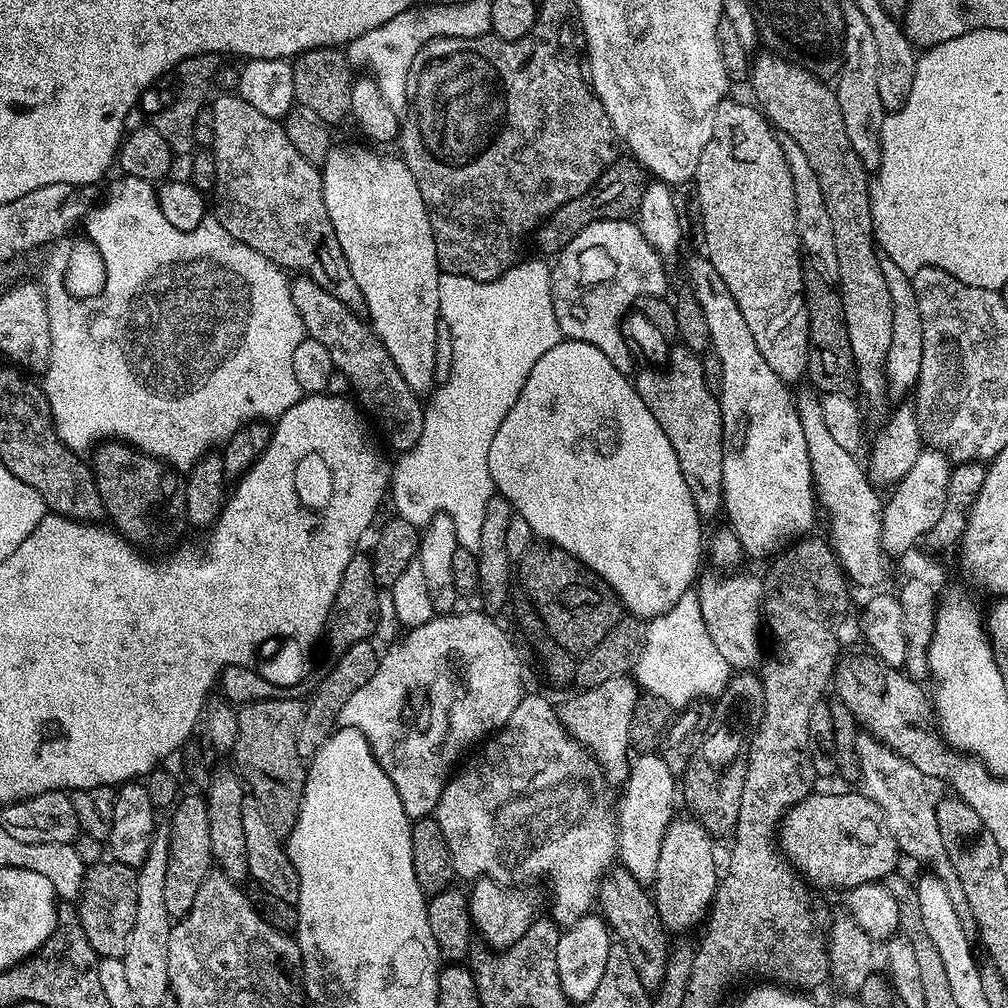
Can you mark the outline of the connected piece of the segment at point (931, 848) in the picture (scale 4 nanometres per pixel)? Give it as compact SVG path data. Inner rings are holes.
M864 730L856 737L856 752L860 756L860 780L866 795L884 811L888 829L894 834L896 845L905 857L913 856L924 864L932 864L931 871L948 886L950 902L964 922L971 921L970 906L958 882L958 874L948 861L943 846L938 818L935 817L934 796L928 793L929 781L906 758L899 756L893 748L887 748L871 731ZM864 784L864 785L863 785Z

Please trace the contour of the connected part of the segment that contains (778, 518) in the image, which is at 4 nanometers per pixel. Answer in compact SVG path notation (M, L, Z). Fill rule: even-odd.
M707 255L692 256L688 260L687 287L698 298L702 314L710 325L710 348L722 358L722 386L718 393L722 410L722 486L724 487L723 515L728 515L727 523L738 538L745 557L767 561L784 551L793 542L807 537L813 531L812 523L818 513L816 489L812 482L810 454L806 450L806 434L802 434L802 422L798 422L798 410L789 385L785 384L762 358L734 294L718 270L708 261Z

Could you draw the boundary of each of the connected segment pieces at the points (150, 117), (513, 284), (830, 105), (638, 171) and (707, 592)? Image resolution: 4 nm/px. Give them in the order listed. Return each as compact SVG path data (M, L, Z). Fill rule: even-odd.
M215 52L191 56L182 62L178 62L178 66L171 68L165 76L159 76L141 94L138 105L139 111L144 113L147 123L151 124L154 130L158 130L158 134L162 134L162 138L166 138L166 142L172 148L173 153L180 154L180 152L187 152L188 154L193 151L194 145L196 144L196 139L194 138L194 118L198 118L200 111L209 103L210 95L208 96L208 91L213 91L213 80L221 65L221 57Z
M512 266L507 269L504 280L495 281L492 285L490 296L496 296L496 312L488 312L488 324L484 324L484 334L478 334L478 358L476 364L468 362L468 374L456 374L450 376L445 382L441 383L435 389L434 395L431 397L432 405L429 403L424 409L424 425L422 426L422 438L418 438L418 442L408 452L401 453L393 463L392 479L390 481L390 495L395 504L396 513L399 519L410 522L417 526L425 526L430 523L439 512L445 512L454 520L455 529L457 530L457 542L459 547L476 553L478 550L478 542L482 535L482 518L486 518L486 502L494 495L492 479L490 478L490 466L488 459L490 458L490 442L494 442L494 434L498 434L498 426L502 426L502 422L506 418L506 414L514 406L514 402L518 398L518 394L522 390L522 386L526 382L526 378L530 374L530 370L534 366L534 362L538 362L538 358L542 358L542 354L546 354L546 350L550 350L556 344L559 344L562 337L560 327L558 326L558 318L554 318L554 302L552 301L552 268L520 268L521 266Z
M771 50L761 53L750 64L750 85L756 95L755 103L768 117L773 128L787 139L798 142L814 174L818 174L822 198L826 201L826 214L830 214L834 229L834 247L838 249L836 280L842 314L846 318L846 334L850 334L850 350L856 363L858 388L870 399L876 400L880 395L885 395L888 387L884 359L894 334L894 306L890 302L886 274L882 274L882 256L878 251L876 236L872 233L870 172L858 154L854 154L854 146L850 146L850 137L842 122L842 110L838 110L835 91L829 85L827 88L824 85L827 83L821 77L798 67L791 60L785 60Z
M616 159L596 179L596 184L590 186L590 190L578 194L578 198L570 198L570 202L558 206L558 210L554 210L546 217L534 232L538 251L558 254L575 236L582 234L582 230L586 230L586 226L590 226L595 220L626 220L639 209L644 187L648 185L650 180L646 175L644 165L639 160L627 159Z
M701 575L698 584L706 628L710 630L710 638L714 646L718 646L722 658L726 658L728 667L733 670L755 669L762 660L760 628L762 632L763 583L752 576L732 576L729 580L723 580L720 576Z

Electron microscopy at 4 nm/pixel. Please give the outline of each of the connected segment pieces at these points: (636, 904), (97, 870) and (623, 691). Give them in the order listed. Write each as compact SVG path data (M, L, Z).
M613 866L600 883L598 908L619 947L630 958L630 962L634 962L634 970L638 970L642 986L649 990L659 988L666 974L670 933L660 921L656 901L649 889L638 883L622 866Z
M101 862L89 867L84 873L84 889L80 891L78 915L90 946L97 956L119 960L126 954L130 930L138 914L137 869L115 862Z
M631 675L619 676L618 678L610 678L610 682L602 682L602 686L594 686L593 688L585 688L577 691L577 696L572 696L564 705L559 705L558 715L562 726L569 732L574 739L591 752L594 759L600 764L600 769L604 771L605 776L613 785L623 785L628 779L628 765L630 763L630 722L634 714L634 706L637 697L635 695L628 696L632 691L637 691L638 685Z

